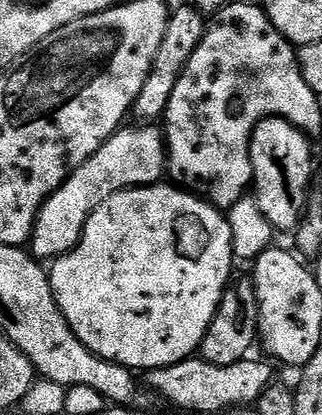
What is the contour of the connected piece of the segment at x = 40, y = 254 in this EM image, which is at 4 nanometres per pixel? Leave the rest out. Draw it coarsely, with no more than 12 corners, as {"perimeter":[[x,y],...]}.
{"perimeter":[[151,124],[120,128],[45,200],[29,243],[54,260],[109,196],[164,177]]}

